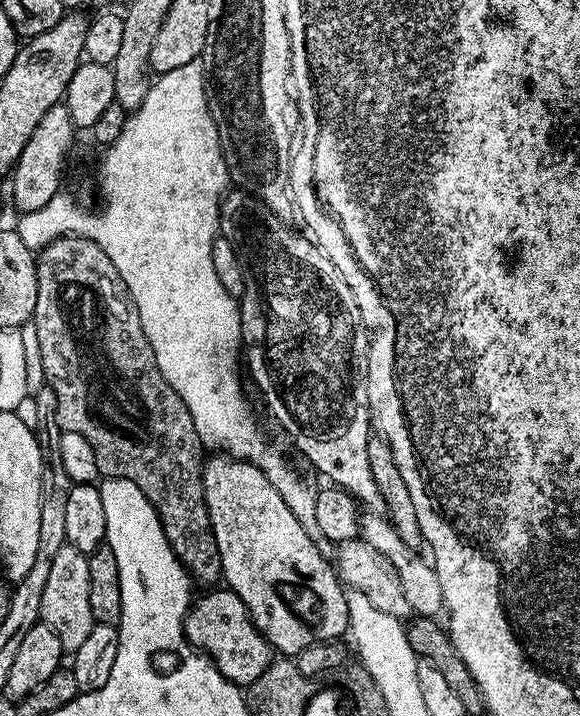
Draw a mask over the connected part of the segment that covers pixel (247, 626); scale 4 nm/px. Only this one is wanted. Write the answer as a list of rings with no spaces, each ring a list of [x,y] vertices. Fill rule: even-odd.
[[[227,586],[208,592],[189,607],[184,616],[184,637],[192,647],[212,659],[212,664],[233,684],[253,684],[272,665],[274,649],[267,636],[254,626],[248,608]]]

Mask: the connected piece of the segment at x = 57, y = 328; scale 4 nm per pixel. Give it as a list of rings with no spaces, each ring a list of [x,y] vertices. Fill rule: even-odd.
[[[70,235],[60,236],[42,249],[36,261],[36,277],[38,278],[38,298],[36,299],[34,321],[38,328],[38,346],[41,347],[44,375],[56,394],[56,420],[61,429],[74,434],[82,434],[82,438],[86,438],[86,442],[90,442],[91,448],[94,449],[94,459],[98,461],[98,470],[101,474],[112,480],[134,482],[134,486],[138,486],[138,490],[142,490],[142,494],[146,494],[146,498],[152,503],[162,522],[162,530],[164,537],[168,539],[168,545],[172,547],[174,554],[180,559],[180,563],[188,569],[193,581],[200,582],[200,580],[206,579],[208,571],[212,571],[214,574],[219,573],[220,555],[212,533],[212,523],[204,497],[206,448],[194,426],[194,418],[190,418],[190,410],[186,406],[186,402],[182,402],[182,398],[174,390],[174,386],[170,386],[170,382],[166,382],[162,370],[158,370],[154,350],[142,330],[142,322],[136,309],[136,303],[133,302],[132,295],[128,293],[126,282],[122,282],[122,274],[118,274],[118,270],[114,270],[114,262],[110,262],[110,258],[106,258],[106,250],[102,250],[102,246],[81,236]]]

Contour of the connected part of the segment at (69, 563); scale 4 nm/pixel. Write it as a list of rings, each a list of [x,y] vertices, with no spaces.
[[[64,543],[54,554],[50,562],[50,578],[46,578],[46,586],[42,589],[42,606],[40,618],[43,623],[58,634],[58,642],[62,642],[65,653],[75,654],[78,646],[86,642],[93,626],[90,610],[90,566],[88,556],[77,550],[72,544]]]

